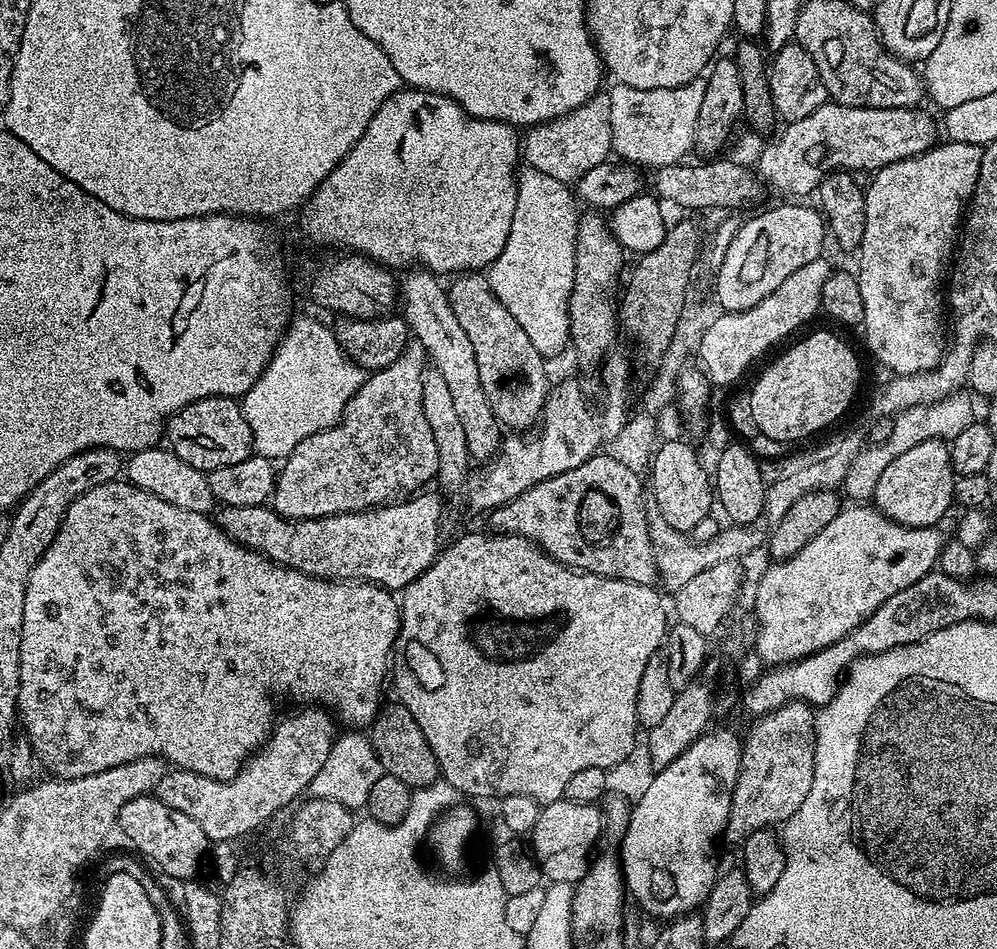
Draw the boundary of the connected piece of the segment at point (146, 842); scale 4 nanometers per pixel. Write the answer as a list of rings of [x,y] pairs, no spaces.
[[[154,794],[126,802],[120,811],[118,828],[124,831],[125,838],[137,848],[135,851],[145,861],[153,860],[166,875],[173,876],[176,882],[193,879],[200,863],[203,860],[205,863],[210,848],[206,834],[202,834],[202,829],[191,818],[186,818],[186,814],[178,814],[178,810],[170,810],[170,806],[166,806]]]

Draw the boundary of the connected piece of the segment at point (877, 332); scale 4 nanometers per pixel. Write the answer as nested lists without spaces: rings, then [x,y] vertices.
[[[940,142],[914,158],[896,160],[890,166],[879,169],[865,191],[866,234],[862,234],[858,249],[858,279],[864,307],[862,331],[873,358],[881,360],[889,368],[889,373],[909,376],[928,372],[938,366],[944,357],[946,336],[944,340],[943,312],[946,312],[946,292],[942,285],[958,244],[958,229],[961,227],[966,205],[976,193],[981,166],[981,145]]]

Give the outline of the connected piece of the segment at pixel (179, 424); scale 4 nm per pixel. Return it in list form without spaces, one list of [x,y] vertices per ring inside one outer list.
[[[230,396],[202,398],[198,402],[190,402],[190,406],[175,412],[166,425],[166,444],[170,451],[178,458],[182,458],[182,462],[190,462],[194,470],[202,470],[209,474],[219,473],[221,468],[235,468],[243,465],[245,463],[243,460],[248,455],[251,457],[254,452],[250,422],[246,422],[243,407]]]

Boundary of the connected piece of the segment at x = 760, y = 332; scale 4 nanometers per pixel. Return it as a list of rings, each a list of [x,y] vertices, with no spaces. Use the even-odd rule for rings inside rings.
[[[824,258],[814,262],[806,262],[774,290],[774,294],[766,294],[758,306],[750,306],[750,310],[741,312],[724,312],[717,315],[699,341],[699,367],[709,384],[732,384],[759,356],[771,350],[772,344],[784,340],[795,328],[800,328],[815,312],[821,311],[822,286],[826,286],[826,278],[830,265]]]

